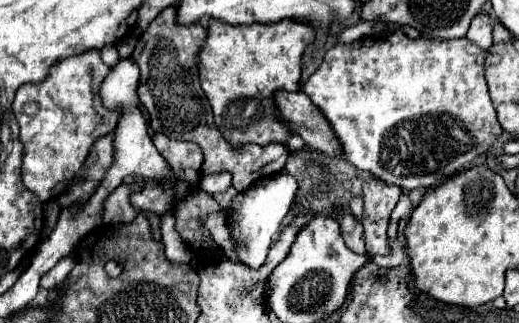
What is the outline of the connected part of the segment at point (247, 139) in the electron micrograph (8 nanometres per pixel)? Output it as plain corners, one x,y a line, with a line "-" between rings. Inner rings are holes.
211,21
207,29
205,47
199,53
199,71
201,71
201,85
203,91
213,107
215,125
223,133
229,143
239,149
247,143
287,143
293,135
289,133
289,125
277,117
277,105
273,105
273,93
285,91
299,91
301,79
301,55
315,39
315,29
301,21
277,21
273,25
225,25
221,21

